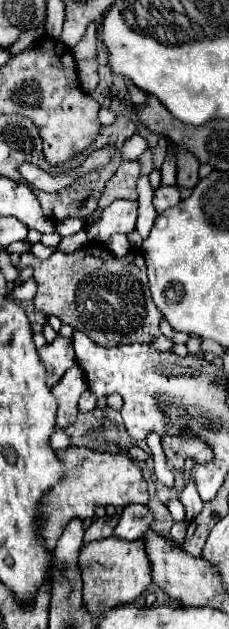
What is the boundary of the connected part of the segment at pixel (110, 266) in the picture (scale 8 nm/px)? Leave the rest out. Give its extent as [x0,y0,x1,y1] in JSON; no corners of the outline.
[17,243,173,351]

